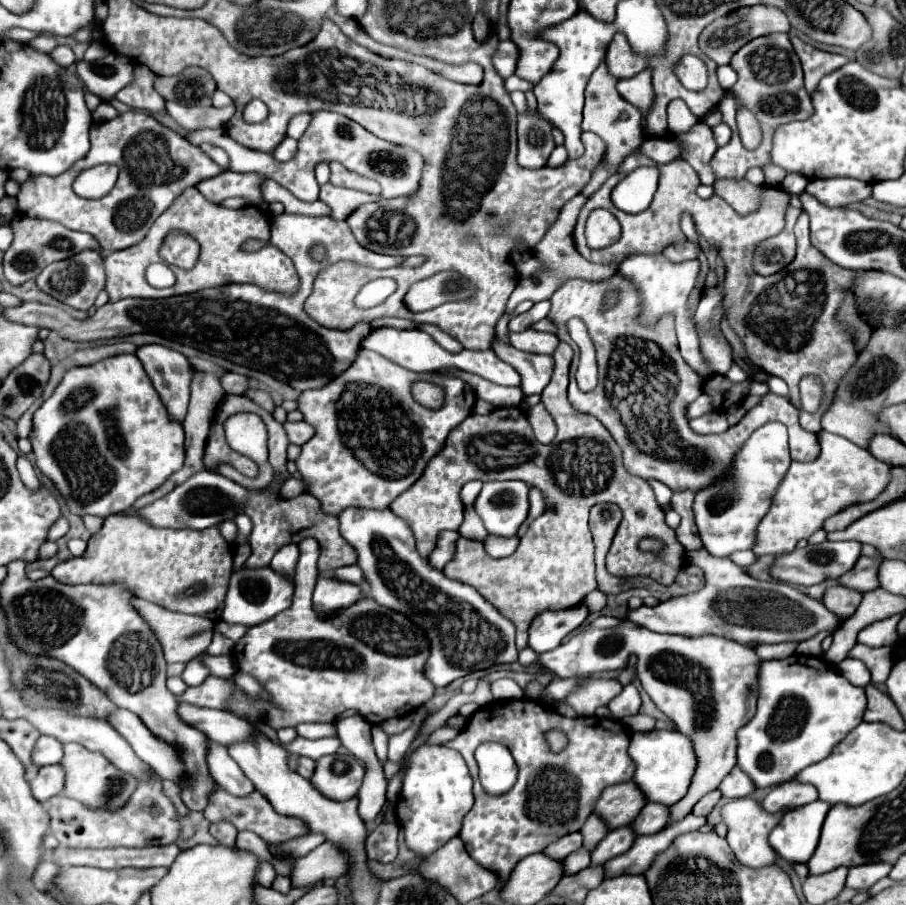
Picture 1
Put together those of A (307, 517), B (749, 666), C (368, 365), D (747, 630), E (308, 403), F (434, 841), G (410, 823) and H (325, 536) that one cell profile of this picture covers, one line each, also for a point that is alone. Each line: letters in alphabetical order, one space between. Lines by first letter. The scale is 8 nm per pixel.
A H
B
C E
D
F G

